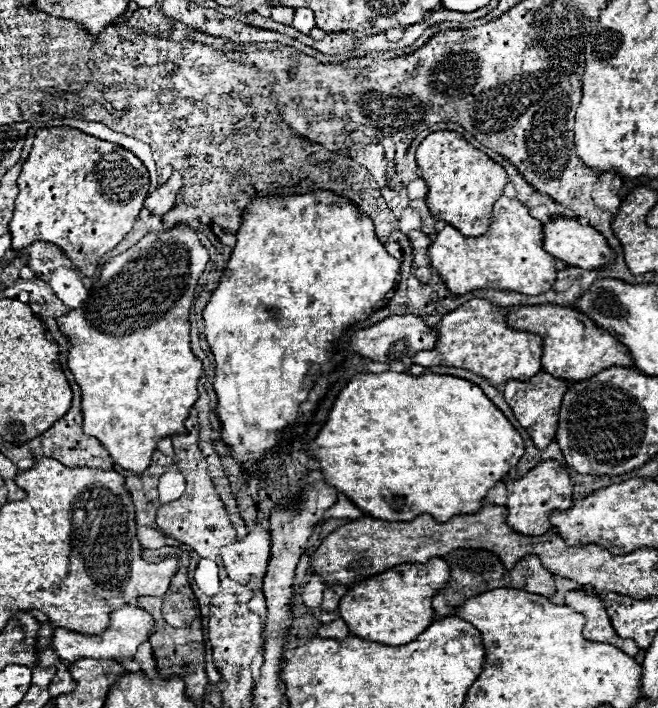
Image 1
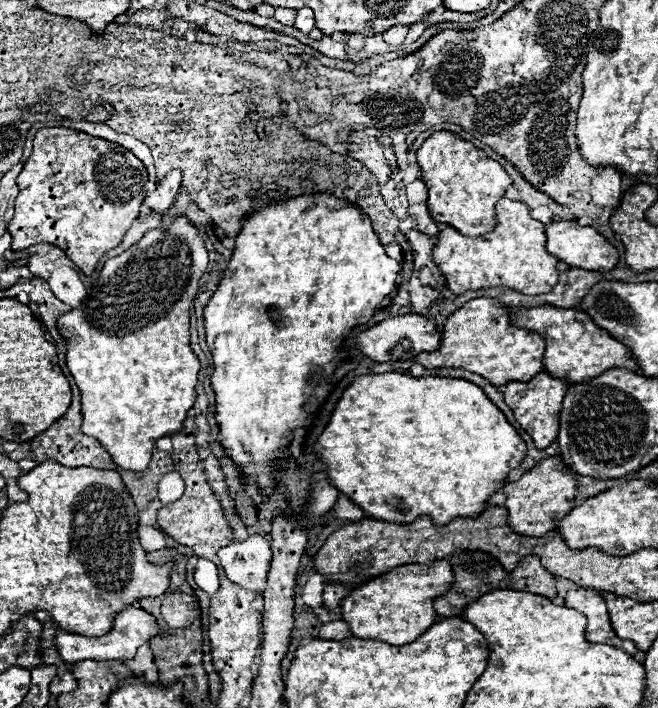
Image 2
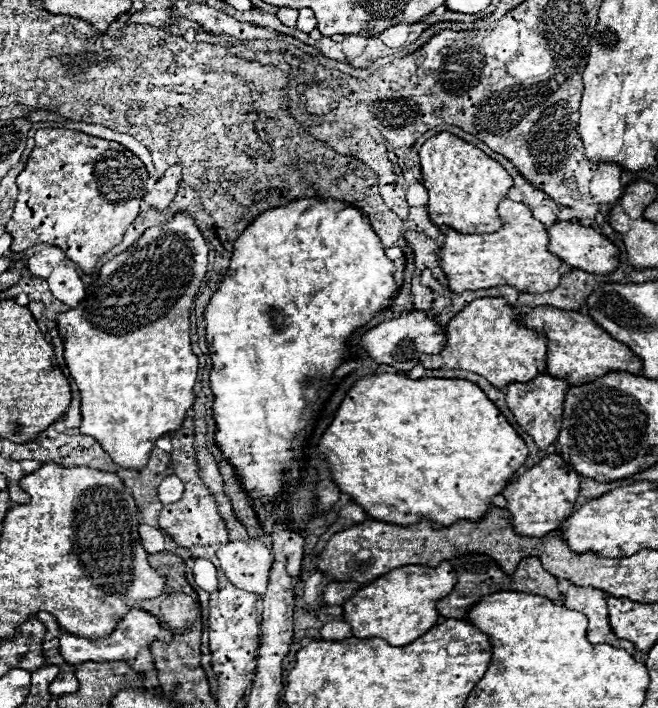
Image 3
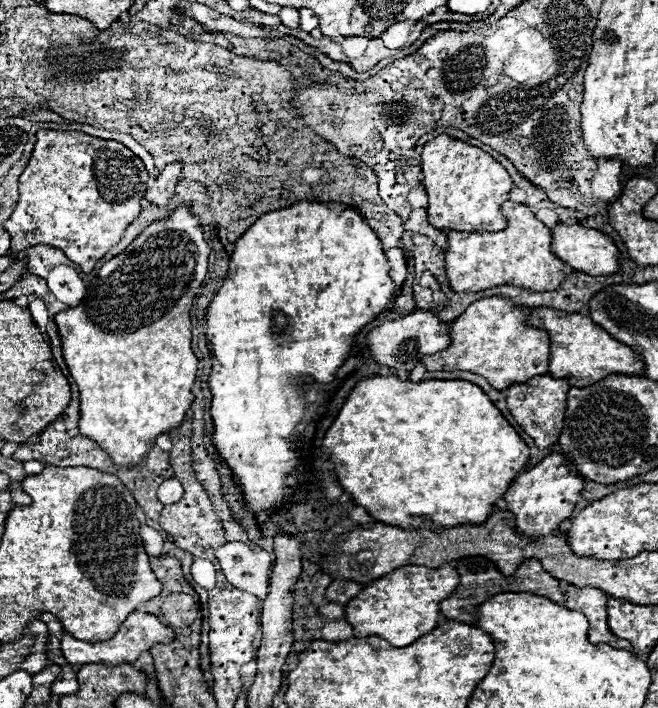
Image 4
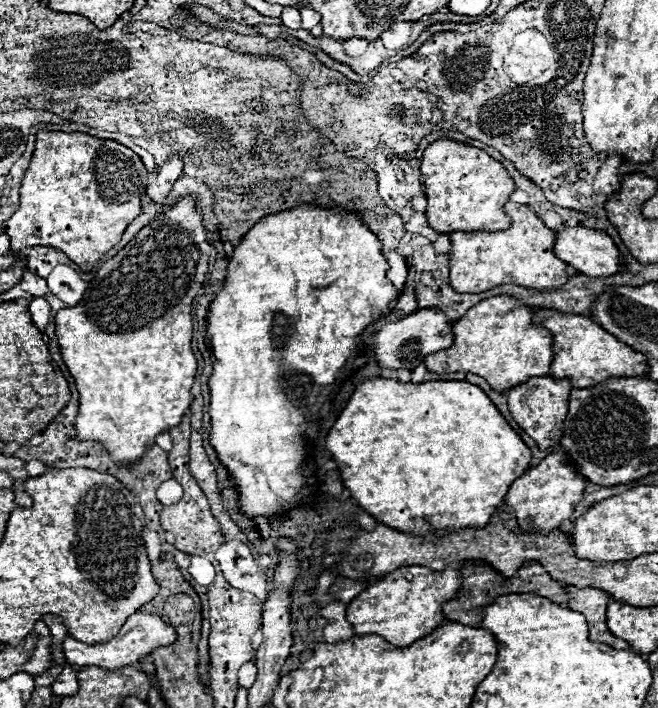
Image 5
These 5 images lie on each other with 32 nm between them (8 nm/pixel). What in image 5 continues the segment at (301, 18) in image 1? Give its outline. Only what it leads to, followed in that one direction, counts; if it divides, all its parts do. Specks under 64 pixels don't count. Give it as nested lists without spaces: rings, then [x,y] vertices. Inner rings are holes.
[[[300,8],[302,14],[302,28],[304,30],[312,30],[314,26],[320,24],[320,14],[312,12],[312,8]]]

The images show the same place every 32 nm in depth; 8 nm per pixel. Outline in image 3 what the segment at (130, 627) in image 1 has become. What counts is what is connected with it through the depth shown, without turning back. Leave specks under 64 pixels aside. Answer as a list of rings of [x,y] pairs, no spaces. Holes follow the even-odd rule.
[[[132,608],[128,610],[116,624],[116,630],[106,636],[106,638],[100,638],[100,640],[86,640],[86,638],[78,638],[74,634],[60,634],[60,654],[62,658],[68,662],[68,664],[82,664],[82,662],[116,662],[116,660],[134,660],[138,650],[142,646],[150,646],[152,640],[160,638],[160,640],[168,640],[170,636],[170,630],[162,628],[158,624],[158,618],[144,612],[144,610],[138,610],[138,608]]]

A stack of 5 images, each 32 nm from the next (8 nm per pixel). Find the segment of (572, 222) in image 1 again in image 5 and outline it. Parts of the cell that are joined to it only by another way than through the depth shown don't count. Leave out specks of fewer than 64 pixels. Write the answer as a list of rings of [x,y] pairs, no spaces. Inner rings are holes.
[[[564,226],[556,230],[554,254],[580,274],[592,278],[612,276],[620,270],[620,252],[612,238],[606,232],[584,226]]]

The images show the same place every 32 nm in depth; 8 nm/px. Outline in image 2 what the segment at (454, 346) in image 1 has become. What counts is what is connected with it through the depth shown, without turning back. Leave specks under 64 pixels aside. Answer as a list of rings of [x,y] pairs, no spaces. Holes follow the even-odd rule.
[[[474,298],[450,314],[442,324],[442,342],[434,352],[422,352],[416,362],[424,368],[464,368],[468,372],[484,376],[492,386],[506,382],[528,382],[532,376],[544,370],[544,338],[540,334],[520,330],[510,324],[510,308],[498,304],[492,298]]]

